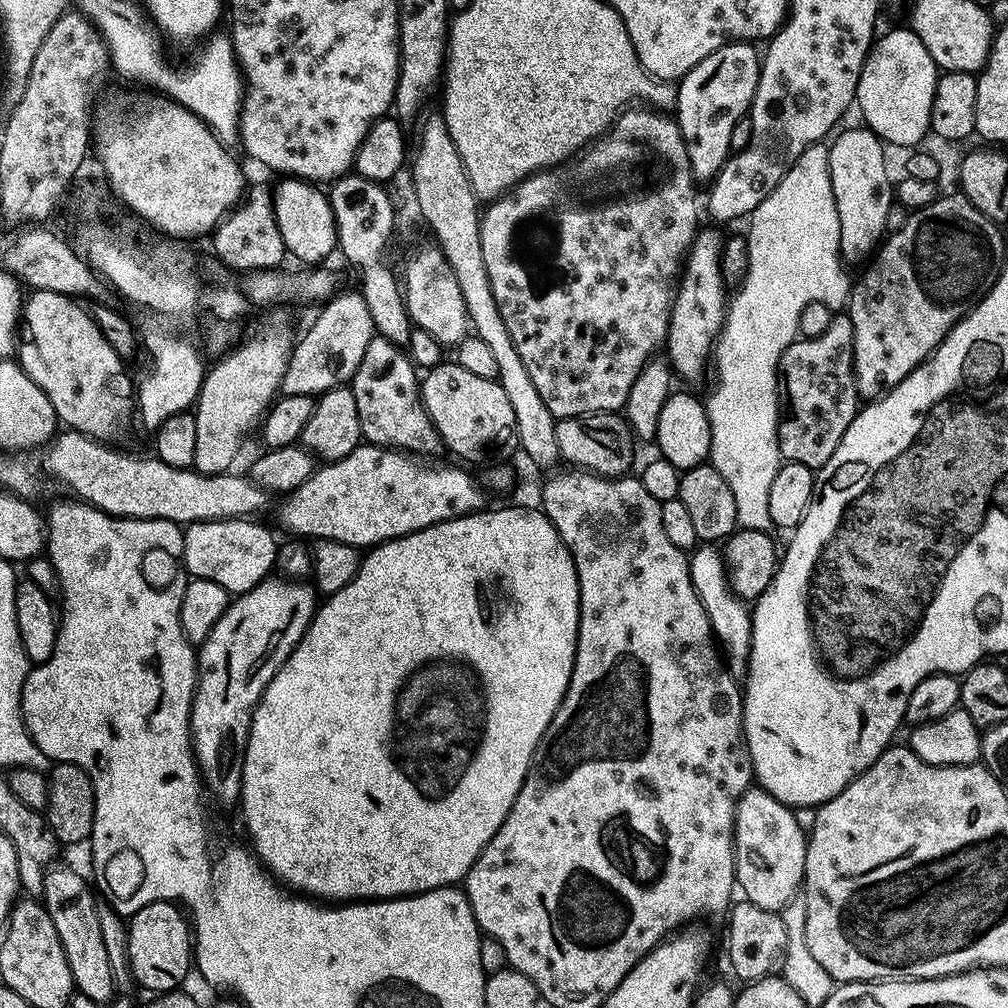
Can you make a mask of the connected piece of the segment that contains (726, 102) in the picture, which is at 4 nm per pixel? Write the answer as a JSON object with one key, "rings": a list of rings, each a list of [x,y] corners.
{"rings":[[[752,42],[723,44],[718,50],[706,54],[694,70],[678,81],[680,89],[674,92],[674,119],[682,130],[693,181],[715,180],[733,151],[732,135],[740,119],[749,115],[752,99],[758,90],[762,56],[756,48],[757,45]]]}

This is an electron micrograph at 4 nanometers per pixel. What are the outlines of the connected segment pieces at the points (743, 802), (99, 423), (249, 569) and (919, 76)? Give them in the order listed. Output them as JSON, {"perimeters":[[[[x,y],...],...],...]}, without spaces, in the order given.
{"perimeters":[[[[750,786],[742,793],[740,799],[736,801],[736,821],[732,827],[732,844],[736,848],[736,882],[741,892],[743,899],[749,900],[754,906],[762,906],[762,910],[770,910],[771,912],[780,912],[792,900],[792,895],[801,891],[804,883],[804,867],[806,866],[806,850],[808,849],[808,842],[806,839],[805,829],[800,829],[800,824],[796,821],[797,813],[793,811],[789,805],[776,800],[771,794],[765,792],[759,786]]],[[[33,291],[25,299],[22,309],[22,323],[18,329],[18,363],[21,368],[24,369],[29,378],[38,385],[41,390],[46,394],[46,398],[50,398],[50,406],[54,406],[56,411],[57,421],[65,429],[73,432],[80,432],[84,436],[88,436],[92,440],[98,440],[101,442],[112,442],[116,435],[124,428],[124,423],[128,419],[133,419],[134,416],[134,380],[128,377],[128,372],[124,369],[126,364],[125,357],[119,356],[114,350],[114,346],[110,346],[110,342],[106,342],[106,338],[102,334],[100,327],[94,322],[91,311],[86,307],[79,308],[77,301],[70,296],[63,296],[57,292],[38,292]]],[[[241,518],[187,525],[183,531],[185,571],[195,579],[217,582],[232,596],[260,584],[275,567],[278,540],[256,522]]],[[[903,27],[890,29],[884,37],[881,35],[873,43],[866,62],[862,66],[862,74],[858,78],[858,90],[854,104],[857,109],[860,107],[866,127],[875,132],[885,145],[897,144],[898,147],[904,148],[903,150],[908,150],[919,145],[916,143],[924,135],[927,137],[932,127],[930,110],[934,106],[938,69],[934,58],[930,58],[930,50],[926,50],[926,46],[922,46],[922,38],[918,38],[918,34],[914,34],[911,27]]]]}

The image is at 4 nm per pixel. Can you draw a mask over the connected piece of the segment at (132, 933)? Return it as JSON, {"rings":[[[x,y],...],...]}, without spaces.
{"rings":[[[159,900],[142,906],[127,921],[128,926],[128,965],[132,971],[132,979],[137,985],[141,984],[148,994],[161,994],[177,991],[180,984],[194,968],[194,932],[190,927],[187,915],[173,901]]]}

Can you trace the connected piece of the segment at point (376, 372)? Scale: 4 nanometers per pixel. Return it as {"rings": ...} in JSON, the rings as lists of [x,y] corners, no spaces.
{"rings":[[[376,334],[368,344],[368,348],[360,362],[360,366],[353,377],[350,387],[357,403],[359,425],[362,426],[362,438],[370,444],[383,448],[395,448],[415,454],[420,458],[432,458],[436,451],[441,451],[442,441],[436,433],[436,427],[426,414],[424,404],[420,400],[420,385],[418,372],[411,357],[385,337]]]}

